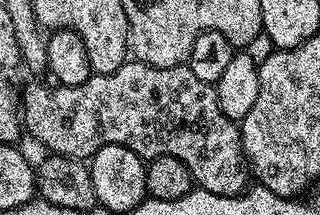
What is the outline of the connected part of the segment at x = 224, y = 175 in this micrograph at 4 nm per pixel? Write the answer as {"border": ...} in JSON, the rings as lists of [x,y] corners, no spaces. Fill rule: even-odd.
{"border":[[[131,58],[113,74],[93,74],[81,86],[46,88],[43,84],[31,84],[21,92],[21,119],[26,131],[40,140],[48,153],[86,161],[101,146],[120,144],[133,150],[144,161],[158,156],[172,156],[191,171],[191,179],[204,192],[218,196],[238,196],[248,187],[249,168],[243,154],[243,137],[236,121],[221,114],[215,85],[201,82],[190,66],[154,68]]]}

